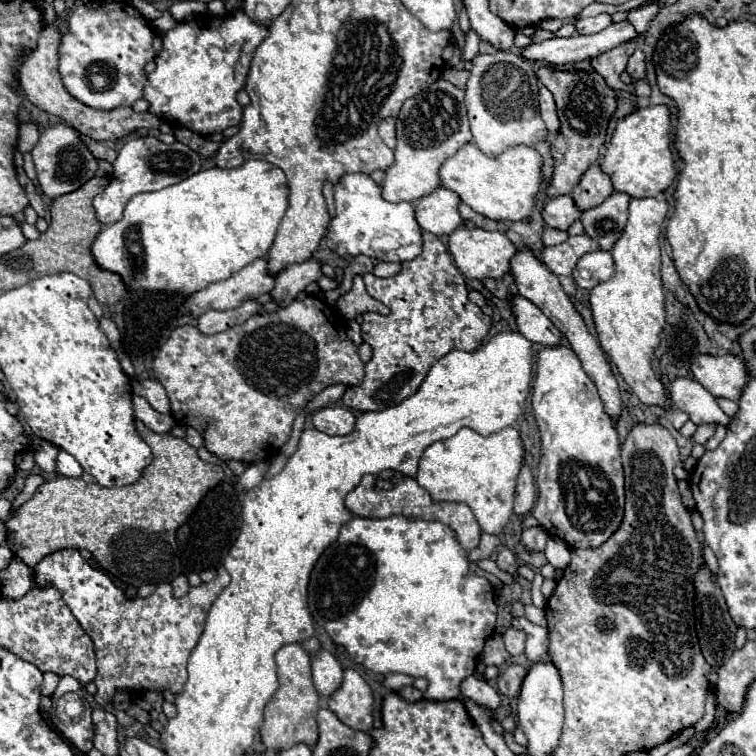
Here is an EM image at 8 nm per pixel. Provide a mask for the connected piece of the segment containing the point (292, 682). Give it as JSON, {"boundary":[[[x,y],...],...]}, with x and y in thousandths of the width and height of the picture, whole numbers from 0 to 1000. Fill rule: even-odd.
{"boundary":[[[396,851],[374,853],[366,866],[366,896],[369,911],[351,933],[351,951],[345,962],[345,980],[353,991],[372,996],[377,988],[388,988],[388,983],[403,983],[409,988],[419,985],[419,954],[417,946],[425,935],[425,922],[411,901],[411,877],[409,866],[398,858]]]}

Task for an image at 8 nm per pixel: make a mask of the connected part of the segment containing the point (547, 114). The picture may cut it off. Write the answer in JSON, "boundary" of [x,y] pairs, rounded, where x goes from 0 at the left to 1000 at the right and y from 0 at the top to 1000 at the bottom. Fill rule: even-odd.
{"boundary":[[[724,115],[713,118],[713,147],[716,147],[716,155],[718,155],[726,176],[737,176],[739,157],[737,157],[737,149],[734,149],[731,126],[729,126],[729,120]]]}

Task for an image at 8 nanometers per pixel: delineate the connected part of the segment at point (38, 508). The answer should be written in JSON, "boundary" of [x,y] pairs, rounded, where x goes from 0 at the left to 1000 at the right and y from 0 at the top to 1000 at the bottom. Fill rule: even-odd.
{"boundary":[[[179,560],[184,575],[202,597],[200,615],[187,634],[165,644],[134,644],[110,634],[75,631],[57,639],[46,655],[22,673],[15,673],[9,697],[9,718],[15,731],[38,753],[70,729],[115,726],[131,753],[160,774],[213,774],[226,771],[237,758],[231,726],[231,702],[255,679],[266,657],[295,636],[292,615],[271,612],[245,581],[210,575],[189,560]],[[15,705],[20,705],[20,718]]]}

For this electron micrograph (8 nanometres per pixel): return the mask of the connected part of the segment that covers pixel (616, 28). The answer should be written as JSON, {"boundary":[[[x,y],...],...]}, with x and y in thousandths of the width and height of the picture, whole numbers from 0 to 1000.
{"boundary":[[[821,28],[821,30],[808,30],[800,41],[792,41],[787,46],[758,46],[753,52],[731,49],[716,57],[702,57],[689,67],[689,73],[700,81],[718,81],[734,89],[734,86],[784,78],[837,49],[840,49],[837,33]]]}

